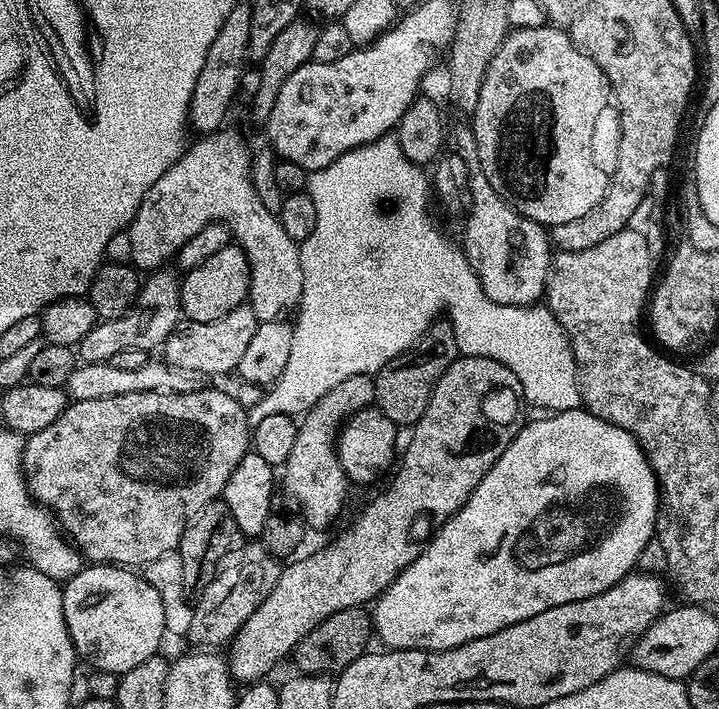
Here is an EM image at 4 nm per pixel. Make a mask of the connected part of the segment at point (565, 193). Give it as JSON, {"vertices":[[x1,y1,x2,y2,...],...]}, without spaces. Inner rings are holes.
{"vertices":[[563,27,517,28,509,31,498,46,494,58,486,66,482,90,478,90,478,106,470,113,470,129,477,144,480,168,490,186,501,199,526,219,551,226,574,222,582,214,590,214,608,189,607,171,600,172,592,153,592,135,596,119,610,104,608,76,586,55]]}

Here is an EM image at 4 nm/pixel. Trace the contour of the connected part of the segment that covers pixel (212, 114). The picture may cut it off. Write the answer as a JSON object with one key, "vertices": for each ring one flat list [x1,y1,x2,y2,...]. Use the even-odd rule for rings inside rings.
{"vertices":[[236,3,234,10,230,10,222,30,218,30,218,38,214,38,210,50,206,50,206,63,198,74,198,82,194,82,194,94,188,108,188,123,193,129,196,127,200,134,221,131,225,127,224,119,227,118,232,103,237,103,240,79,249,63,251,13,251,3]]}

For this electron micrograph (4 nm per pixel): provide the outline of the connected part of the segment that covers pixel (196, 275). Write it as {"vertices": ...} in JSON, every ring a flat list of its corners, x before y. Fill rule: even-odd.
{"vertices":[[230,243,218,250,218,254,206,258,202,266,194,266,194,270,183,273,180,280,180,311,194,322,218,322,218,318,226,318,230,310,245,303,251,291,252,271,244,249]]}

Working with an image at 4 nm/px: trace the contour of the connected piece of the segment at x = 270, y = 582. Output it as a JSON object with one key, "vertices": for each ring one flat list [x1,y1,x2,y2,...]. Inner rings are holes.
{"vertices":[[248,542,233,555,209,580,204,591,199,593,192,610,190,630,186,637,187,643,192,643,200,650,216,650,219,644,227,645,237,630,266,602,266,594,274,590,280,577,282,564,264,548,260,542]]}

